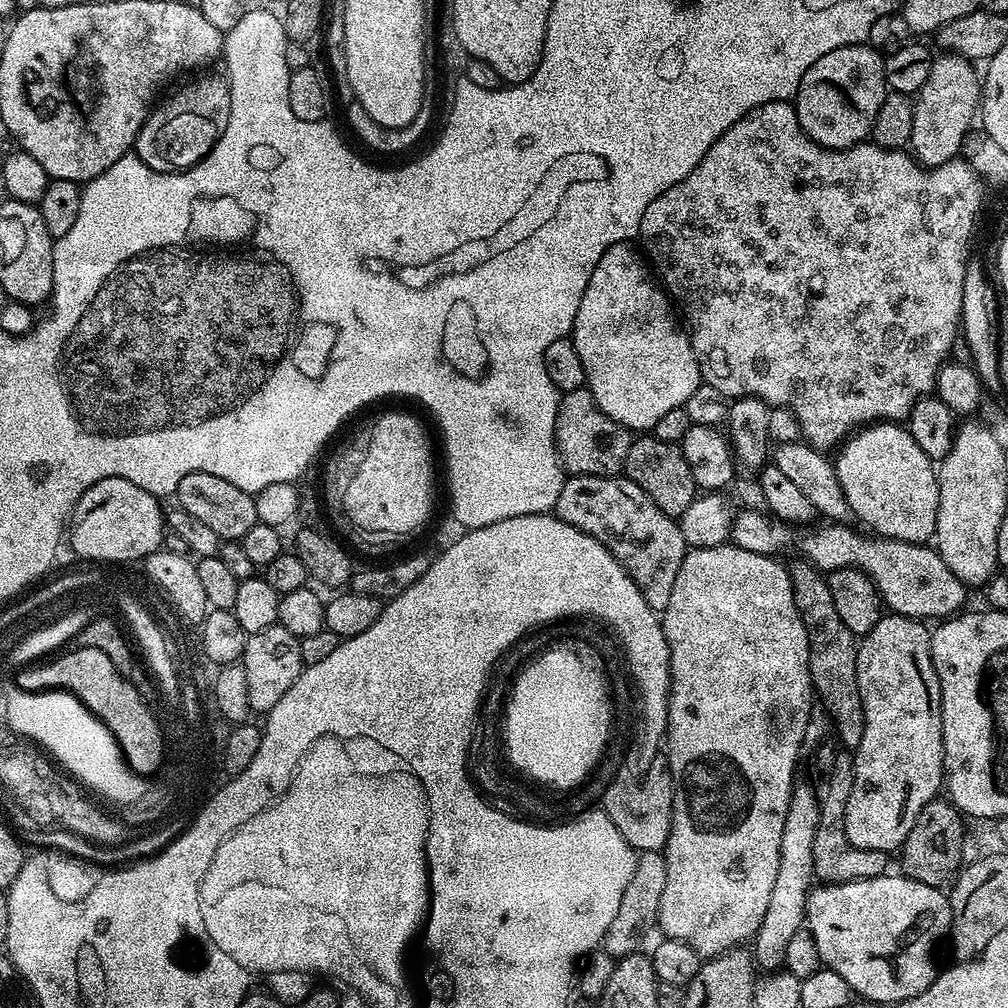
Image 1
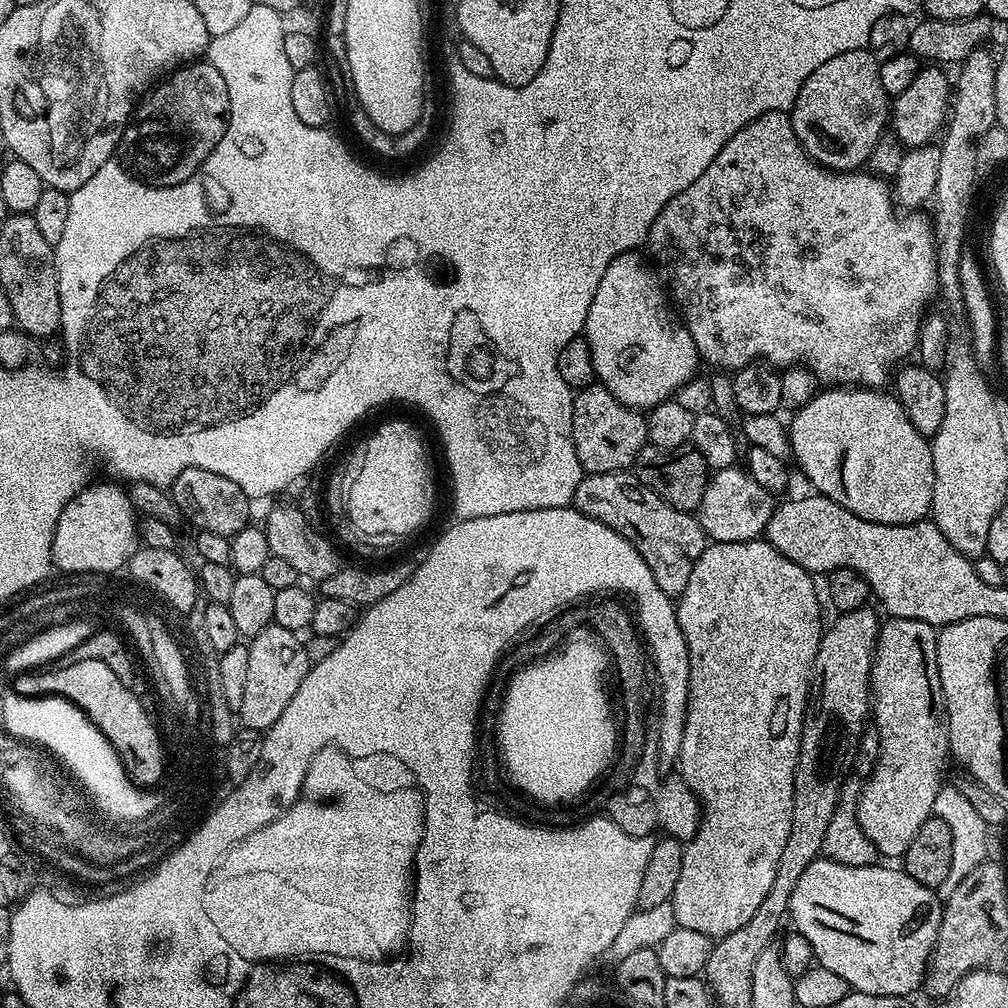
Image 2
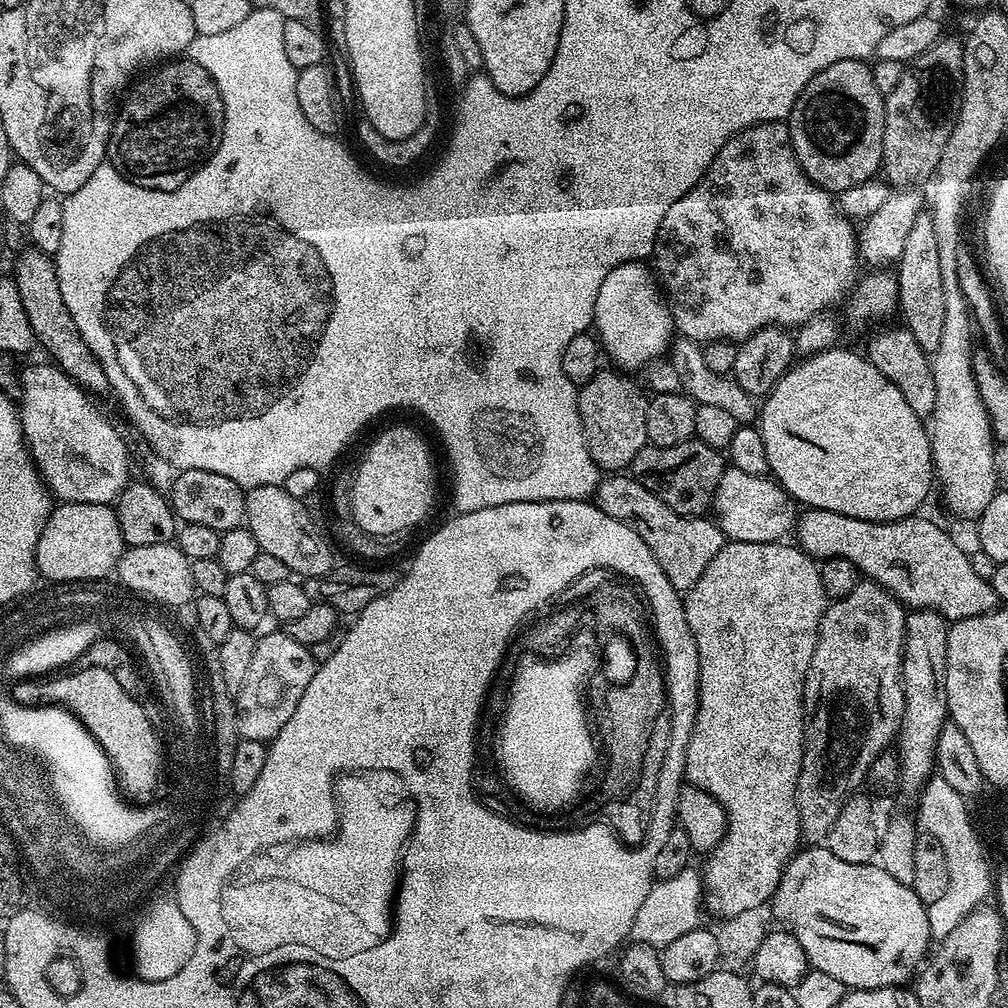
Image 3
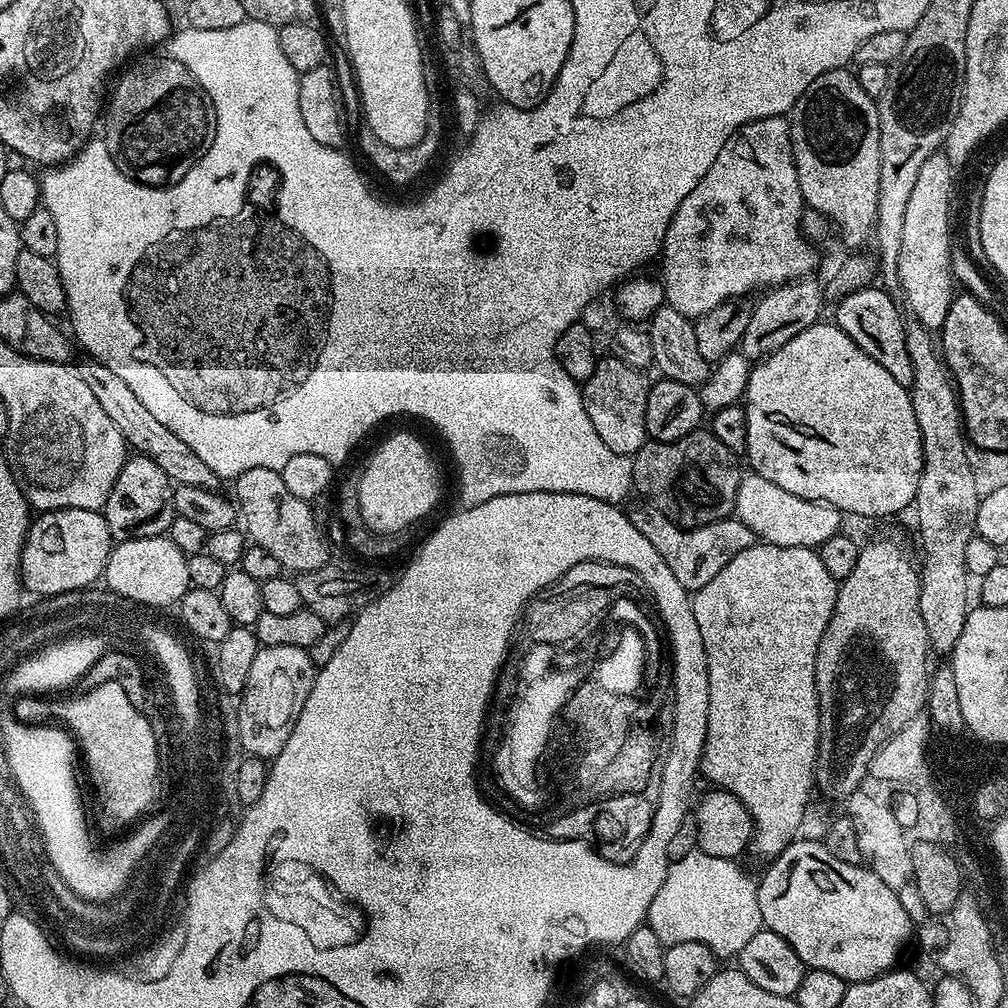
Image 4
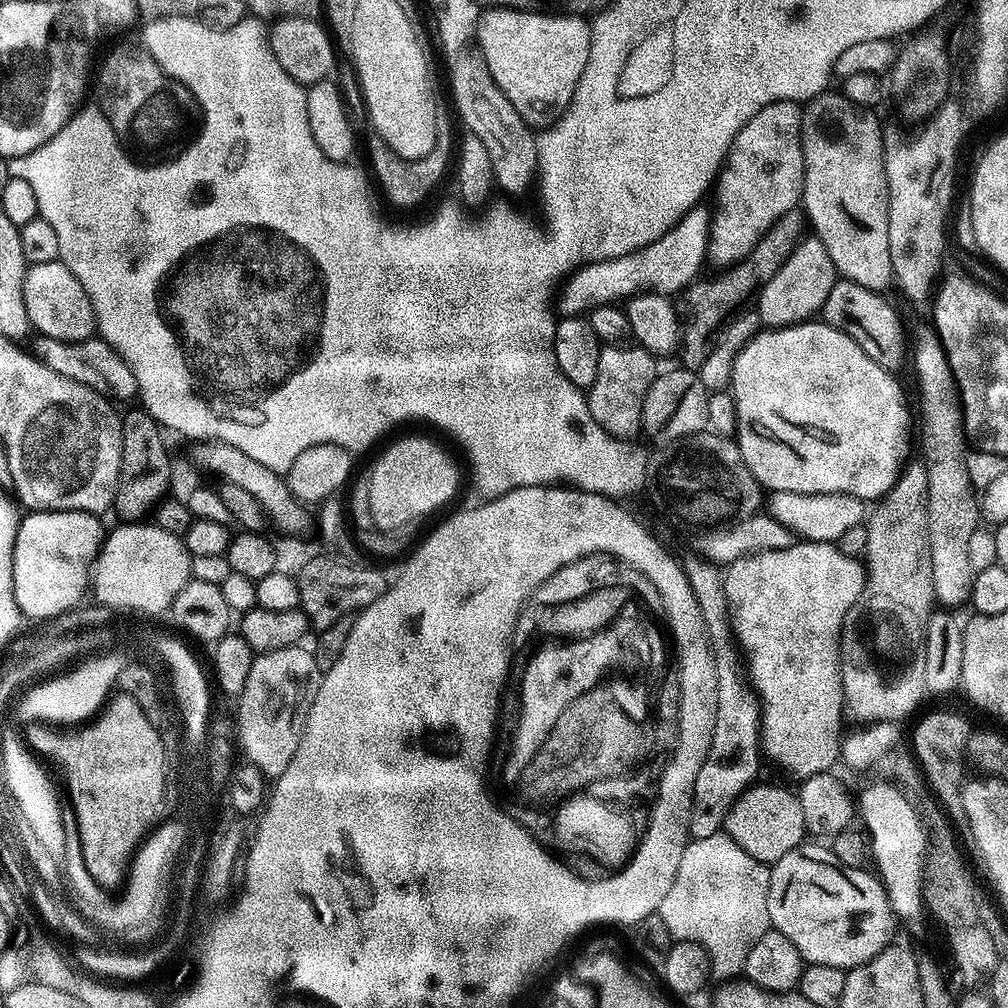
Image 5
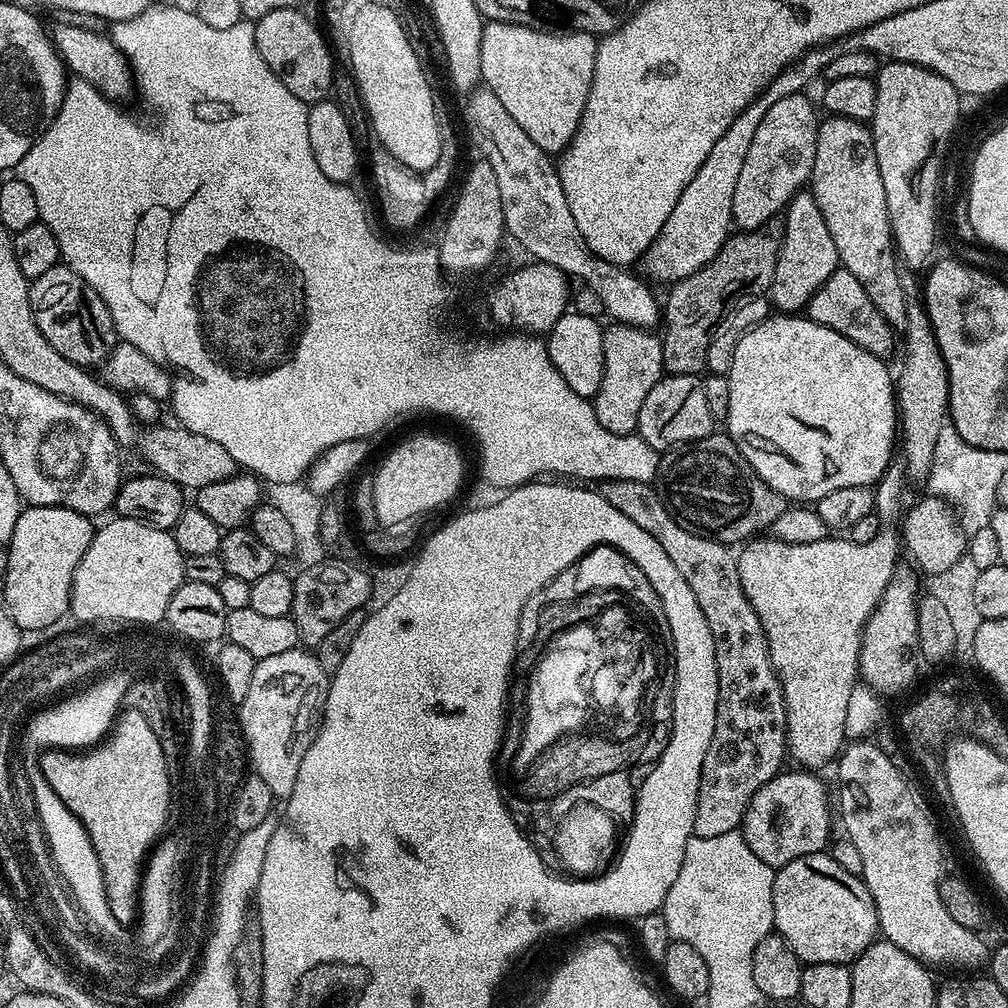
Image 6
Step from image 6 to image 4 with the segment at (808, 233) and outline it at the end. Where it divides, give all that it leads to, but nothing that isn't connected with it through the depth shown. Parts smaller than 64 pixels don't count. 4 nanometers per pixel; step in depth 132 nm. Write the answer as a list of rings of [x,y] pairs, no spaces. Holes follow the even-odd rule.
[[[812,278],[794,280],[791,284],[781,284],[779,288],[771,289],[759,297],[761,300],[752,308],[746,334],[740,340],[739,351],[743,352],[749,361],[759,362],[765,356],[780,351],[782,346],[786,346],[786,342],[790,342],[790,338],[821,319],[824,296],[814,281]]]

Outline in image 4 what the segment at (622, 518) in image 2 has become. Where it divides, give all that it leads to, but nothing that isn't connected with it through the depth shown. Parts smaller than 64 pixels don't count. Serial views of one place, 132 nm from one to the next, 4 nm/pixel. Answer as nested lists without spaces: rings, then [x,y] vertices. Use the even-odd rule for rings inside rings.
[[[643,507],[630,512],[634,526],[638,526],[639,532],[654,545],[654,550],[658,550],[658,554],[662,554],[662,558],[666,562],[666,566],[670,566],[674,578],[678,578],[678,582],[682,582],[682,586],[692,594],[702,586],[706,586],[706,582],[710,582],[710,578],[714,578],[714,574],[718,574],[718,570],[722,570],[722,566],[726,566],[726,562],[730,562],[730,558],[742,554],[742,550],[757,543],[750,526],[746,526],[741,520],[735,518],[719,520],[697,528],[682,528],[670,518],[666,518],[666,514],[662,514],[657,508]]]

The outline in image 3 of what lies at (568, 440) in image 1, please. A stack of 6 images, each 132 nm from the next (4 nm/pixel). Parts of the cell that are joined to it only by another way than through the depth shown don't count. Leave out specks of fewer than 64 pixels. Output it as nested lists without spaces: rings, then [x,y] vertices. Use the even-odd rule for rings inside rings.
[[[601,370],[594,374],[594,378],[590,378],[590,382],[586,382],[579,389],[580,398],[580,417],[582,418],[582,430],[586,438],[586,446],[590,450],[590,454],[594,458],[594,462],[605,473],[616,474],[621,470],[627,469],[632,463],[634,454],[638,454],[638,450],[642,450],[648,443],[648,435],[646,434],[646,410],[648,409],[649,397],[640,393],[640,388],[631,380],[631,375],[625,374],[620,370]]]

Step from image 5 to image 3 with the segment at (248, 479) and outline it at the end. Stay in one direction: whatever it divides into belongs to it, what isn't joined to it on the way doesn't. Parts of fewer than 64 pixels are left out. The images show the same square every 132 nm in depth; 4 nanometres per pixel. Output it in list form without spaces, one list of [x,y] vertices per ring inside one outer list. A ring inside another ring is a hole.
[[[279,484],[249,488],[244,498],[246,526],[254,534],[254,542],[258,542],[260,551],[286,562],[289,573],[297,577],[315,578],[332,571],[332,548],[304,507],[305,501],[291,497]]]

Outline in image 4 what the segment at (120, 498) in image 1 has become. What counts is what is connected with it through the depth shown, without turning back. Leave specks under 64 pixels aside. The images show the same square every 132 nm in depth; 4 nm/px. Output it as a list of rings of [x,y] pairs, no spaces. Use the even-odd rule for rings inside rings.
[[[63,508],[57,512],[45,512],[31,521],[28,537],[20,555],[20,578],[25,589],[37,592],[37,597],[61,596],[68,591],[91,589],[104,575],[108,555],[112,553],[114,539],[99,511]]]

